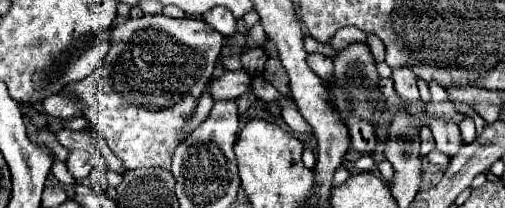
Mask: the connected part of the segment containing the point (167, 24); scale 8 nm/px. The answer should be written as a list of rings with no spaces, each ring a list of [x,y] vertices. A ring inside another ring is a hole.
[[[141,16],[137,20],[127,18],[123,24],[109,30],[109,52],[103,62],[79,82],[69,82],[59,94],[77,98],[83,104],[83,118],[87,118],[95,132],[99,132],[111,152],[123,162],[125,170],[163,168],[171,170],[173,152],[187,136],[181,136],[181,128],[189,124],[195,114],[197,102],[211,80],[215,62],[223,48],[223,36],[201,18],[167,18],[167,16]]]

